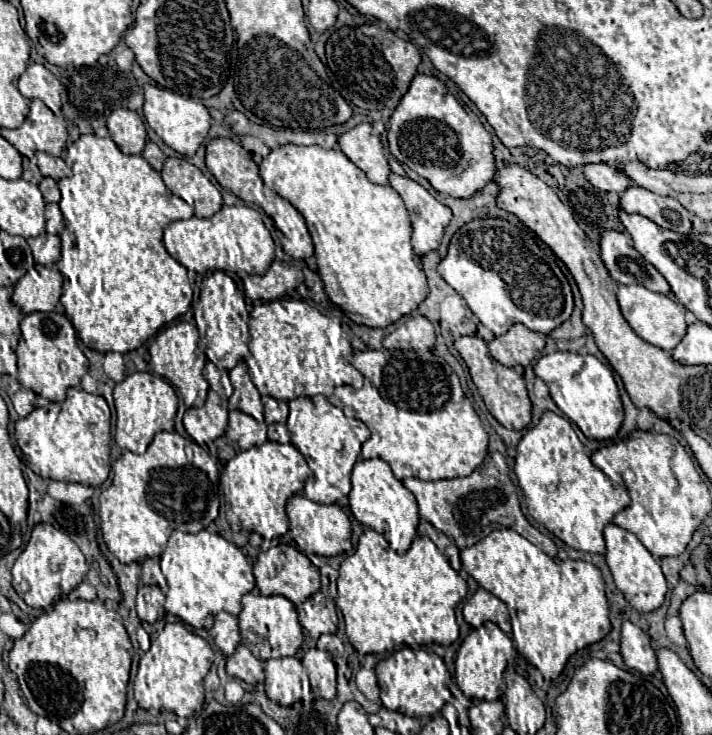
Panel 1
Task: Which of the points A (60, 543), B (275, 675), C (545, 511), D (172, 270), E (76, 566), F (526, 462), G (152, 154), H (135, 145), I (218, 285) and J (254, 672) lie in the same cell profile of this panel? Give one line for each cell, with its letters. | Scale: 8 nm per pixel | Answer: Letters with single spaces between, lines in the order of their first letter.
A E
B
C F
D
G
H
I
J

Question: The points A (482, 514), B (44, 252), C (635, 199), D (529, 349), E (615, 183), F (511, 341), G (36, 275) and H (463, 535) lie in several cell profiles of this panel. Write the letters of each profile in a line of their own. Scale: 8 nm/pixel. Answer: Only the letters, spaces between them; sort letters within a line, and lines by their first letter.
A H
B
C
D F
E
G

